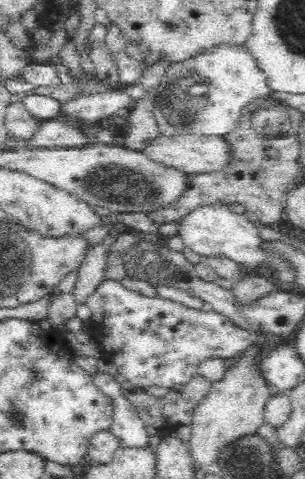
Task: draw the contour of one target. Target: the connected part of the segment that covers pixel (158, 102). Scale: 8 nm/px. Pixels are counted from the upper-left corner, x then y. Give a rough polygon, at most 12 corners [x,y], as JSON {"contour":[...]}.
{"contour":[[245,45],[167,67],[159,134],[224,137],[269,90]]}

